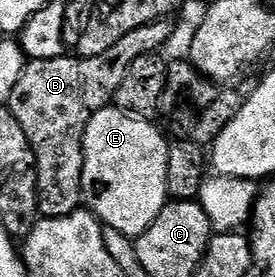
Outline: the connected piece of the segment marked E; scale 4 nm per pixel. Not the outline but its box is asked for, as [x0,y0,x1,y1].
[82,106,169,238]

